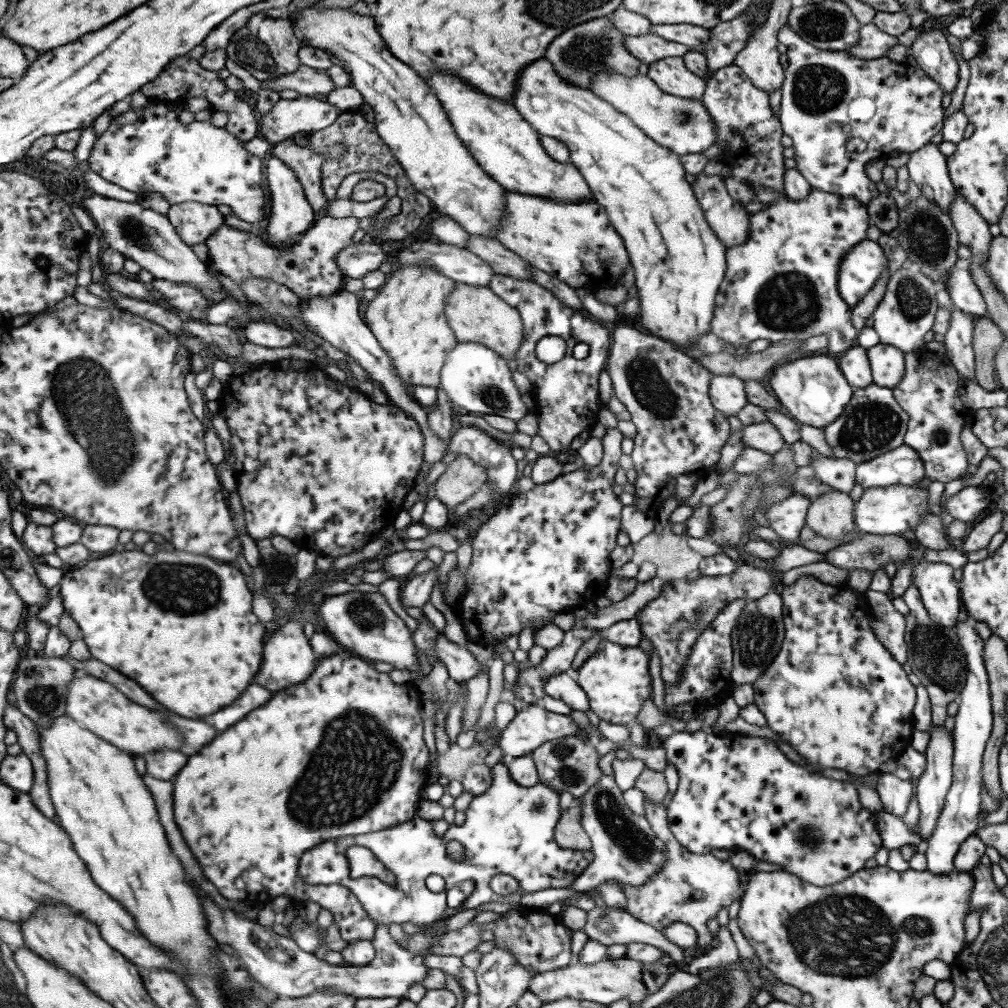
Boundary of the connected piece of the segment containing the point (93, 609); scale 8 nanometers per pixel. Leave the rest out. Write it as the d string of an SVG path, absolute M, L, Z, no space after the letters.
M119 552L113 556L107 556L105 560L91 560L79 568L63 568L63 580L61 584L61 598L63 598L63 608L73 620L81 626L83 630L83 640L91 650L91 656L95 660L101 660L103 664L119 670L121 674L137 680L157 702L167 706L169 710L189 716L189 718L203 718L209 714L219 712L221 708L229 706L235 702L247 686L255 680L255 676L261 672L265 664L265 646L267 646L267 636L269 636L269 626L259 620L255 614L255 592L249 586L249 578L243 576L237 564L219 564L217 560L203 556L203 554L189 554L189 552L159 552L155 556L149 556L145 552Z

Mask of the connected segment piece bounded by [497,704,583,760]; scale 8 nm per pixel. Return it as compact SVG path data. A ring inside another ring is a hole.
M543 704L527 706L519 712L519 716L501 732L499 748L505 752L507 760L531 756L543 744L555 738L567 738L583 732L575 726L569 716L553 714L543 708Z

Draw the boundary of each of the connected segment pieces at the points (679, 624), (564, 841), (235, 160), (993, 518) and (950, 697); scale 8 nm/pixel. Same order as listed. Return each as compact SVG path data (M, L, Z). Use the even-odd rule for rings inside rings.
M749 560L739 562L737 570L733 574L725 576L699 576L693 582L687 580L667 580L665 586L661 588L661 594L651 598L647 606L637 612L641 624L641 634L653 644L653 650L659 656L661 662L661 680L665 686L673 686L681 682L685 662L699 640L701 630L711 624L711 620L725 608L729 606L731 600L757 600L767 594L771 588L775 572L773 570L763 570L763 564L753 564Z
M577 798L569 810L565 810L553 828L553 838L559 848L569 850L591 850L591 840L581 828L581 798Z
M149 104L149 108L143 110L129 108L129 112L111 120L107 132L95 142L93 154L89 158L91 170L99 172L113 184L137 192L139 198L159 192L171 206L183 202L201 202L211 206L227 204L233 214L253 224L267 222L269 218L263 188L263 162L265 160L245 150L245 142L241 142L227 126L217 128L207 120L207 116L199 116L195 122L183 124L179 120L179 110L169 108L167 104Z
M1005 512L989 514L987 518L983 518L969 530L969 534L965 536L963 542L957 542L957 544L947 540L947 534L945 534L945 528L941 526L939 516L933 516L933 514L925 514L919 522L919 526L913 528L913 532L915 532L915 540L917 540L917 544L921 544L921 548L931 548L931 550L955 548L963 554L969 554L973 550L989 546L991 538L997 532L1001 532L1003 518L1005 518Z
M911 584L903 596L905 604L909 606L909 616L905 616L905 648L907 648L907 662L903 664L905 672L913 672L919 682L927 688L929 692L929 700L931 700L931 728L935 726L943 726L943 720L947 718L947 704L957 700L957 696L961 694L963 686L965 686L965 678L967 678L967 660L965 660L965 652L963 646L959 642L959 636L955 632L955 628L941 628L937 622L933 622L927 614L927 610L923 608L923 602L919 598L919 590L915 588L915 584Z

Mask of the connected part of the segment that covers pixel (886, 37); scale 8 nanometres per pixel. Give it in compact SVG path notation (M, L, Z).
M871 22L861 26L857 46L847 48L845 52L847 56L859 58L859 60L875 60L875 58L885 58L891 46L897 46L897 38L891 34L885 34Z

